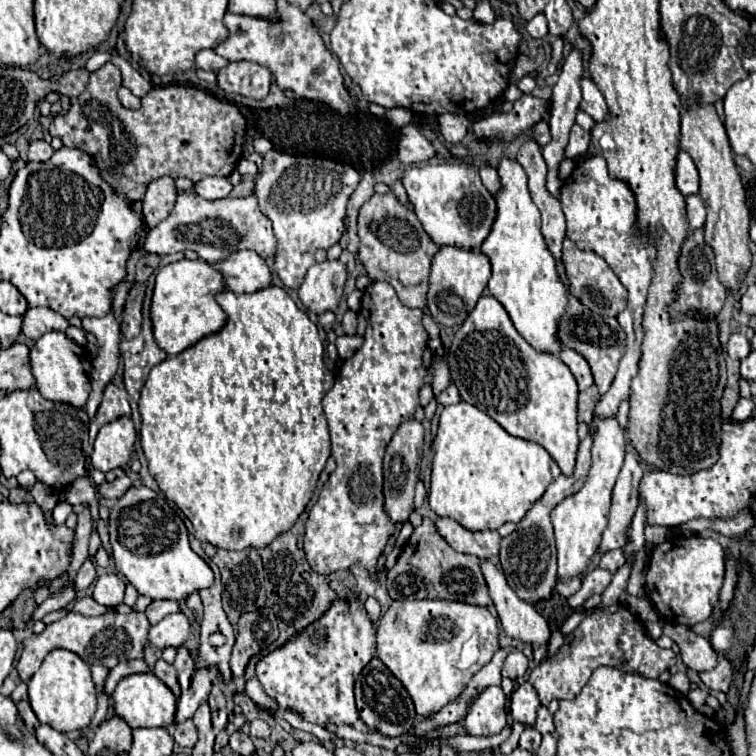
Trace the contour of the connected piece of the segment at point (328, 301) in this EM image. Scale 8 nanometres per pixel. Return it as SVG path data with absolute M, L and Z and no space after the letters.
M340 260L314 264L308 270L302 286L298 288L298 298L314 314L322 314L328 310L336 312L344 294L346 278L348 270Z

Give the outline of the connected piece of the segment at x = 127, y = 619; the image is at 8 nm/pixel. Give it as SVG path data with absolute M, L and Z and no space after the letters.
M108 610L102 616L80 616L70 612L66 618L52 622L42 634L34 634L28 640L24 640L24 648L18 660L18 674L22 682L28 682L32 678L32 674L40 668L44 656L50 650L56 648L64 648L70 650L74 654L78 654L86 664L102 664L106 668L114 668L118 662L122 660L134 660L134 658L142 658L144 652L144 644L148 640L148 620L144 614L138 612L130 612L130 614L120 614L116 610Z

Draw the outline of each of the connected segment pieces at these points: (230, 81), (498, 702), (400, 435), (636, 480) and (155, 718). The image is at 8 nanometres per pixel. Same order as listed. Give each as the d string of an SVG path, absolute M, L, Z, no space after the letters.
M232 62L218 72L218 86L224 92L262 100L270 90L270 72L256 62Z
M488 686L464 716L464 730L470 736L494 736L506 726L504 692L500 686Z
M416 420L404 422L396 434L392 436L386 456L384 456L384 508L388 518L394 524L402 524L408 520L410 512L414 510L414 486L420 476L420 458L422 458L422 442L424 442L424 428Z
M628 446L624 466L618 474L614 494L612 494L610 522L608 522L608 528L606 528L606 532L602 536L602 544L600 544L602 552L608 552L612 548L624 548L624 544L626 544L624 532L636 512L636 504L638 504L636 486L640 484L644 470L646 470L646 466L636 458L636 452Z
M142 672L142 674L132 674L122 678L112 694L112 702L114 702L116 714L124 718L130 728L142 728L142 726L168 728L174 722L176 696L152 672Z

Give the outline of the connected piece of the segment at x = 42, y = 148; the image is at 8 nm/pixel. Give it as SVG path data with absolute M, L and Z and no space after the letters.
M34 140L34 142L30 142L28 160L44 162L44 160L48 160L52 154L54 154L54 150L52 150L52 146L50 146L46 140Z

